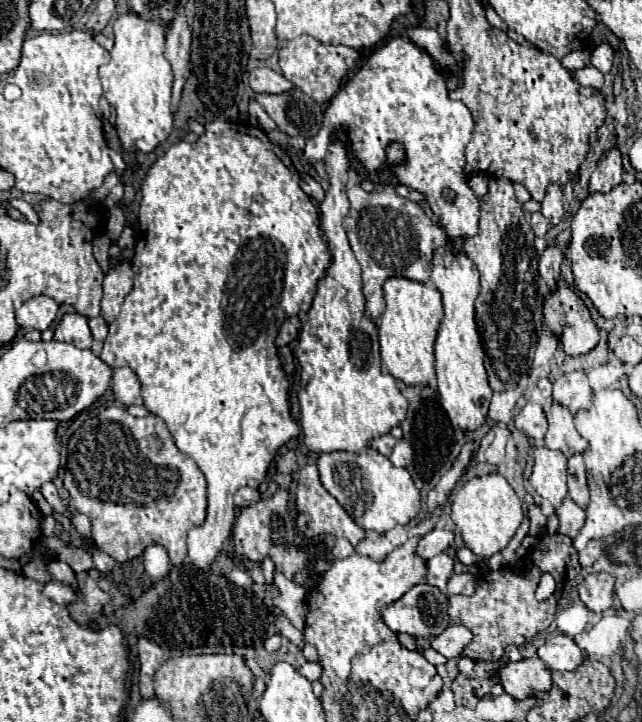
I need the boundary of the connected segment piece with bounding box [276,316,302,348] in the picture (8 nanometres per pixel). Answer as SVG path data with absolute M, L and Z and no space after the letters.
M292 316L284 322L284 326L280 328L280 332L278 332L278 338L276 338L276 346L280 348L280 346L286 346L286 344L290 344L296 336L298 336L298 332L300 332L302 326L302 322L298 316Z

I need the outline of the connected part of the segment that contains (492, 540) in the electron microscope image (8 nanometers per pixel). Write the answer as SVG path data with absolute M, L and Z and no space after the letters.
M488 474L482 478L468 480L452 498L452 520L458 526L466 546L478 554L490 558L492 554L504 550L522 522L520 498L512 486L500 474Z

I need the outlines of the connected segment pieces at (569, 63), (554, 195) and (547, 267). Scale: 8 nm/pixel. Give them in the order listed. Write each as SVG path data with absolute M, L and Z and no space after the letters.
M574 50L570 54L566 54L562 58L562 64L570 70L578 70L578 68L584 68L590 64L590 52L588 50Z
M552 184L548 186L546 190L546 198L542 200L542 210L546 220L550 220L550 224L560 224L562 216L564 216L564 194L562 194L562 188Z
M546 246L540 252L540 276L552 290L556 286L556 278L560 278L560 264L564 260L564 254L556 246Z

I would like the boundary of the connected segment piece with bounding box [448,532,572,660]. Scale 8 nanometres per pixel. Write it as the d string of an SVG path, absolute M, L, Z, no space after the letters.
M544 532L520 570L508 567L490 570L478 580L478 588L472 596L450 596L450 622L464 624L472 632L472 642L464 648L464 656L472 660L500 660L506 646L522 646L524 642L532 640L540 630L550 626L558 610L558 600L548 598L546 602L538 602L534 598L534 592L538 588L542 572L550 572L556 582L562 584L570 546L572 540L568 536L550 536Z

